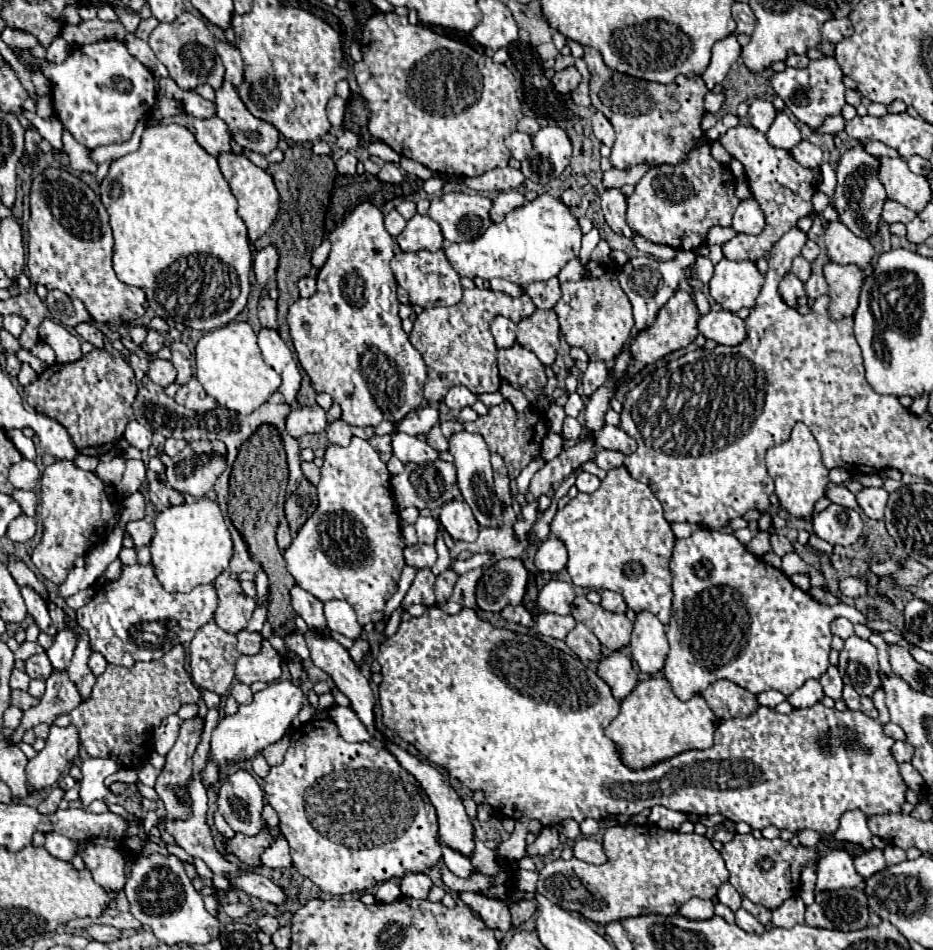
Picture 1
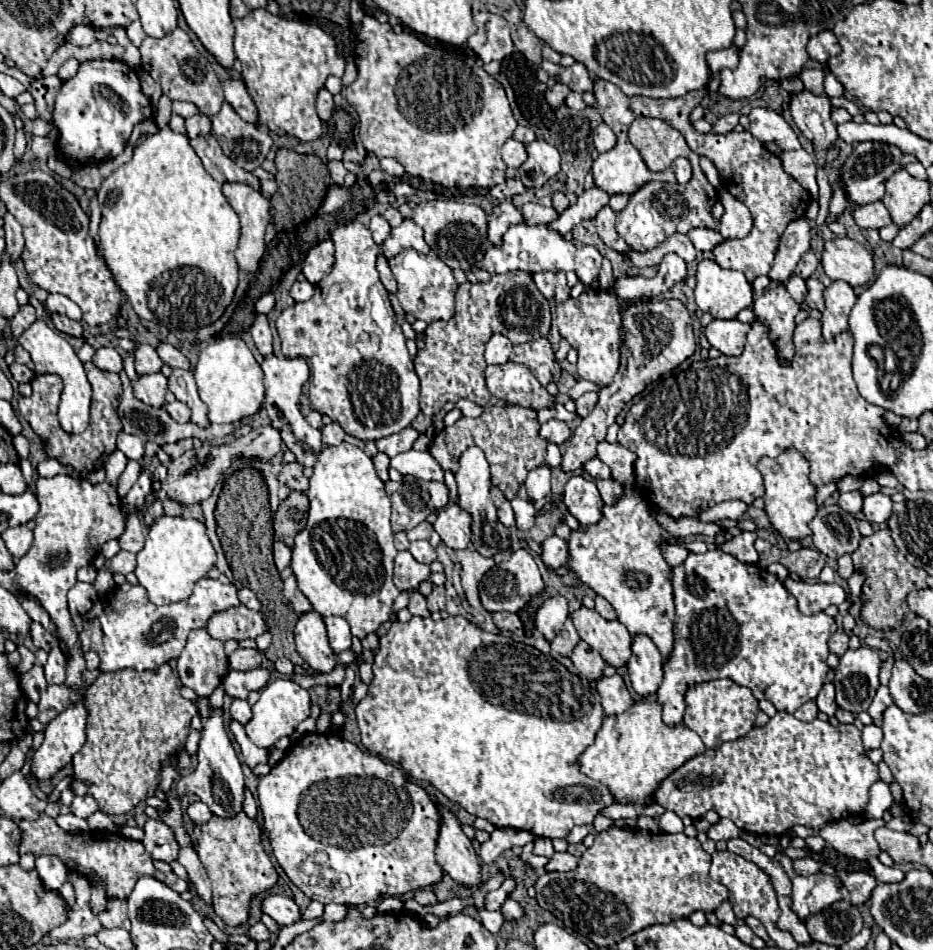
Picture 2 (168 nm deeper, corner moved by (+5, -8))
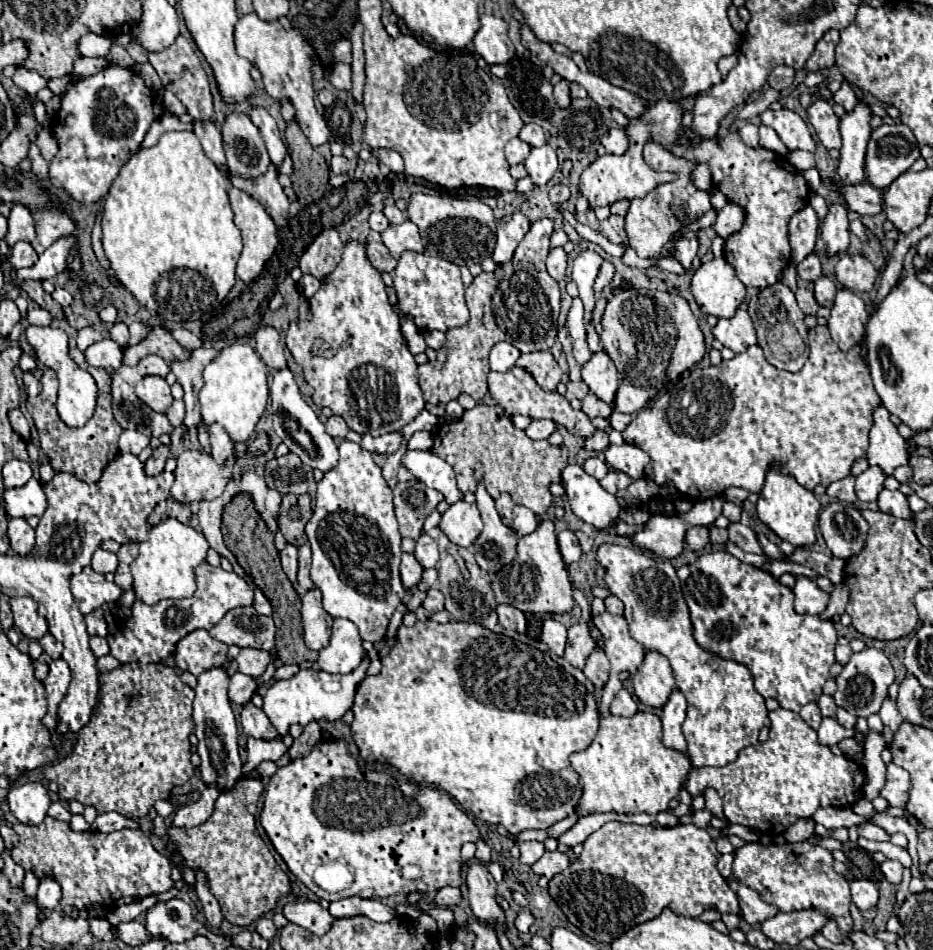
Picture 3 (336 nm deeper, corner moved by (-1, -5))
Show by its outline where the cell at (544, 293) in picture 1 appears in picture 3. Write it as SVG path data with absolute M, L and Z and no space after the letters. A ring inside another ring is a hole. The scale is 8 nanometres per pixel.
M562 247L550 249L550 255L546 259L546 267L548 267L548 273L552 279L556 279L556 281L564 279L566 267L568 267L568 253Z

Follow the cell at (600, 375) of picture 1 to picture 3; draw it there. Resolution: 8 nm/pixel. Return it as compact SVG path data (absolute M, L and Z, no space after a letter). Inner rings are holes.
M588 393L582 401L582 411L588 415L588 417L604 417L608 419L610 413L612 413L612 407L606 405L606 403L600 403L600 399L596 399L596 395Z

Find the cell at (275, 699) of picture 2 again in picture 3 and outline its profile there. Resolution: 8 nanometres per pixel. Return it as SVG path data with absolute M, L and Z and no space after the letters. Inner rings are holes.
M364 659L362 665L348 675L326 673L326 671L316 671L316 669L300 669L294 677L276 681L274 685L268 687L262 709L266 711L272 725L280 731L280 735L286 735L292 723L308 725L310 721L328 721L328 723L338 721L352 707L356 685L366 677L368 663L370 659Z

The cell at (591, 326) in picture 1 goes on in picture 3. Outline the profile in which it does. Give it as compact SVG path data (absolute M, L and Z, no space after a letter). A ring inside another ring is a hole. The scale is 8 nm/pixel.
M602 351L594 353L592 359L582 365L582 379L588 385L590 393L594 393L600 401L612 405L618 389L618 371L612 359Z

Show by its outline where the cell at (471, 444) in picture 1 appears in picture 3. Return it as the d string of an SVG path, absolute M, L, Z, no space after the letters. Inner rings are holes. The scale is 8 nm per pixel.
M478 485L476 505L484 521L484 531L474 543L474 557L480 569L488 571L490 575L496 575L506 563L510 563L516 557L518 537L510 527L506 527L500 521L494 509L494 499L486 493L484 485Z

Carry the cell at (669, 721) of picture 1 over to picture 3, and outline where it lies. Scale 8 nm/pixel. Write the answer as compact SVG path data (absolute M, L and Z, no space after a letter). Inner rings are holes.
M636 713L632 717L604 717L592 745L584 751L572 753L570 763L578 773L582 797L576 813L618 813L656 815L668 809L670 799L678 797L682 783L690 771L688 755L666 749L662 743L662 725L654 713Z

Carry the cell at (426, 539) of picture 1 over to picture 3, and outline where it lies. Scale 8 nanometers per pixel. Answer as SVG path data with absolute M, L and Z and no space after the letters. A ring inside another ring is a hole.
M422 533L420 539L416 541L414 557L422 565L422 569L436 567L436 563L438 563L438 543L432 537L428 537L428 535Z

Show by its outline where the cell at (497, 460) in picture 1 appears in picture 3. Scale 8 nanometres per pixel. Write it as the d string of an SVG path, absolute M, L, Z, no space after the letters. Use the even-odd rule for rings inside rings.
M500 495L496 499L496 511L498 511L502 523L508 527L512 525L512 509L514 509L514 501L510 499L510 495Z

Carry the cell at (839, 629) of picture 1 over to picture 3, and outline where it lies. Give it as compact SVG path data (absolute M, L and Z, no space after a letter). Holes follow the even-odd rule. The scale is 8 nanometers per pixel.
M840 637L840 639L838 639L838 643L836 643L836 663L846 665L846 663L848 663L848 659L850 659L850 655L852 655L850 643L848 643L844 637Z

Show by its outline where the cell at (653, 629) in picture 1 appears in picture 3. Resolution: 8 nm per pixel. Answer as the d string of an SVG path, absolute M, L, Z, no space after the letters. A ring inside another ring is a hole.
M648 651L642 667L632 677L632 687L640 703L648 707L664 707L670 693L676 689L668 659L656 651Z

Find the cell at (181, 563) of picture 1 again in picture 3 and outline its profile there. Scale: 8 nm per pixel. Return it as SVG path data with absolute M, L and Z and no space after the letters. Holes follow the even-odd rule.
M166 519L164 523L152 527L148 541L140 543L140 553L130 565L136 599L146 605L156 605L160 599L180 599L194 595L194 567L206 559L208 547L210 545L202 533L198 533L190 525L180 523L178 519Z

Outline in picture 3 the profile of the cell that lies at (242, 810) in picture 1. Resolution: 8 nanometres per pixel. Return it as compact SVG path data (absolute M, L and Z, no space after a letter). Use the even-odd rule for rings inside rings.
M228 647L226 653L226 661L218 667L210 667L204 673L198 675L198 685L196 685L196 697L194 697L194 723L196 723L196 737L198 737L198 755L202 757L202 765L200 765L200 773L202 773L202 781L206 785L216 783L222 791L226 791L228 787L232 787L232 783L236 783L236 779L240 779L242 775L242 761L238 755L238 729L236 729L236 719L234 713L230 709L230 701L228 701L228 681L230 675L226 671L228 663L236 659L240 647Z

